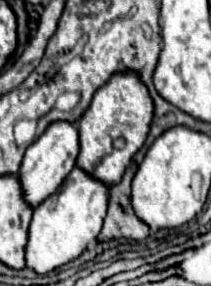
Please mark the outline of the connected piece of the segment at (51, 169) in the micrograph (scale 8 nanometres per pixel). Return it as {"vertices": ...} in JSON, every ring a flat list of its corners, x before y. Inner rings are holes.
{"vertices":[[55,120,47,126,47,130,29,146,29,154,25,152,21,168,19,168,19,180,25,190,25,200,31,206,37,206,47,196,51,196,65,176,75,168,75,158,79,156,79,130,75,122,69,120]]}

